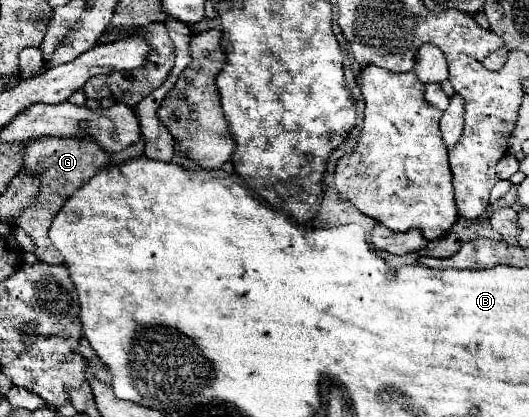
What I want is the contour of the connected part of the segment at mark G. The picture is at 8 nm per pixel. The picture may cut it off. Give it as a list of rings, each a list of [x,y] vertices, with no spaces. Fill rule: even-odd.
[[[46,137],[46,139],[36,139],[26,143],[26,147],[22,149],[24,159],[22,159],[22,173],[34,173],[40,181],[40,191],[38,197],[34,199],[34,203],[30,207],[26,207],[26,211],[22,211],[20,219],[16,221],[18,227],[22,227],[32,241],[36,243],[34,255],[48,265],[62,265],[64,259],[60,255],[58,249],[52,249],[50,237],[48,237],[48,229],[50,223],[54,219],[54,215],[60,211],[60,207],[64,205],[64,201],[76,191],[80,189],[84,183],[88,183],[98,171],[106,169],[112,165],[110,155],[90,137],[82,137],[82,139],[54,139],[54,137]]]

